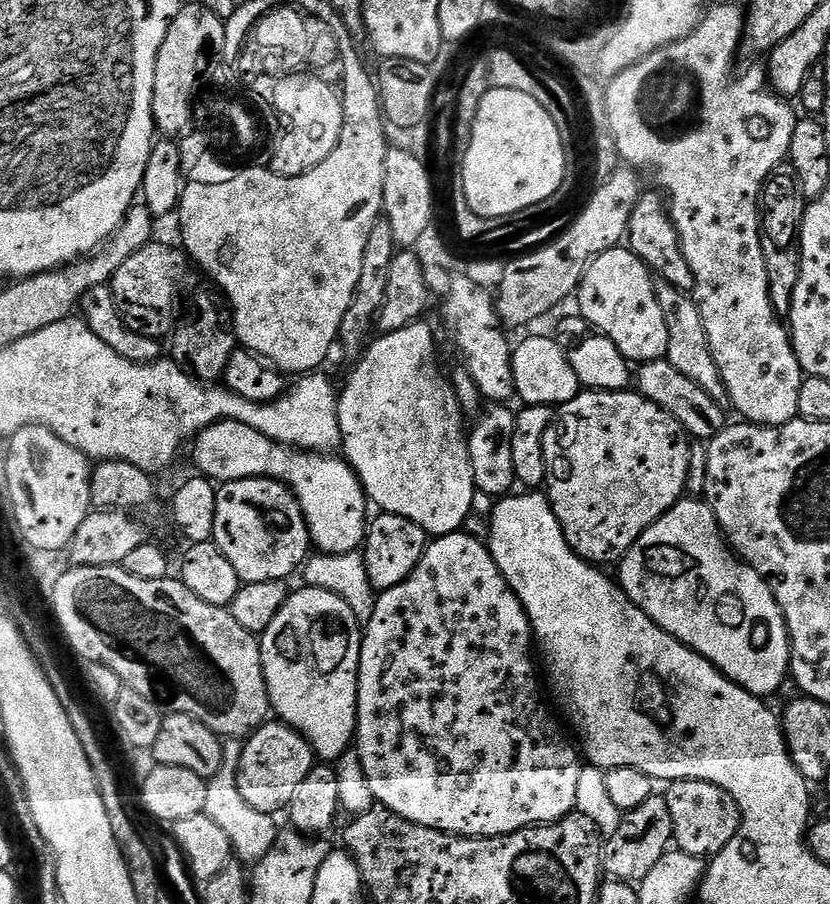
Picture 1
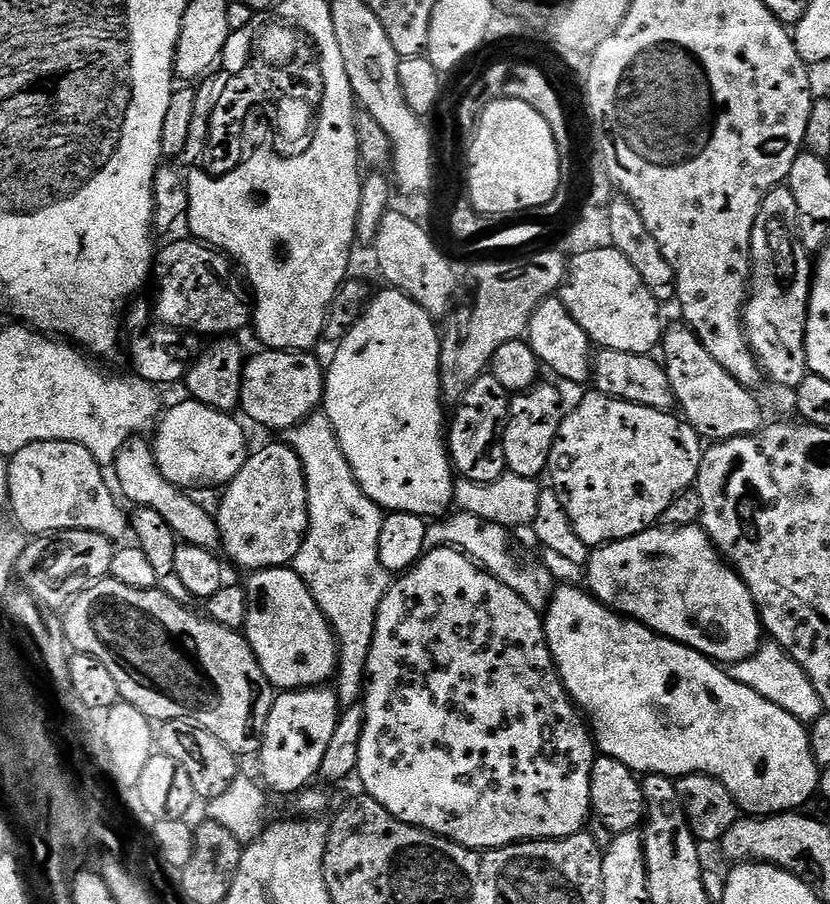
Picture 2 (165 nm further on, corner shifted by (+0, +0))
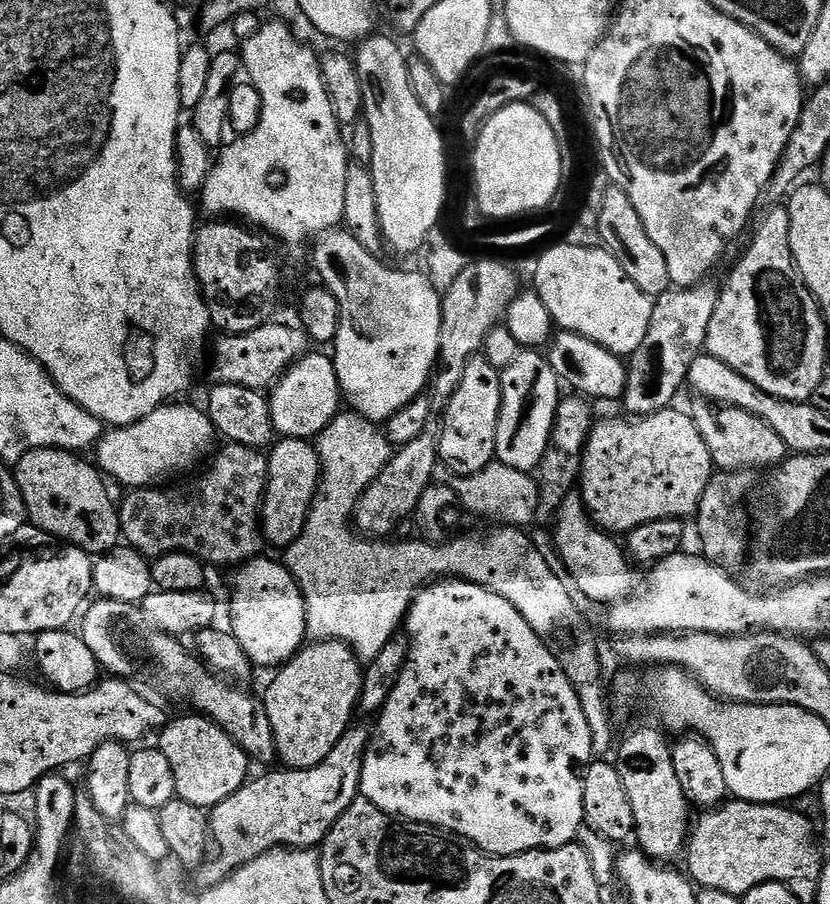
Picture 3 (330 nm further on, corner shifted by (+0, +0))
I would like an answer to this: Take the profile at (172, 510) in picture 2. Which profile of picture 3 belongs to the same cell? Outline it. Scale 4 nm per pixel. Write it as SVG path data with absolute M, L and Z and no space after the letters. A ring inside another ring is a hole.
M257 558L235 569L230 631L253 665L275 669L305 647L306 608L296 580L279 559Z

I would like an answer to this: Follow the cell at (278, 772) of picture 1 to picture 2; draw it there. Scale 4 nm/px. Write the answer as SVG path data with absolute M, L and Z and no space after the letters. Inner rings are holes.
M328 686L284 690L273 699L270 718L266 718L266 734L258 753L260 776L270 791L295 794L304 791L319 777L322 758L326 758L326 746L334 734L334 726L340 721L341 711L340 700Z

